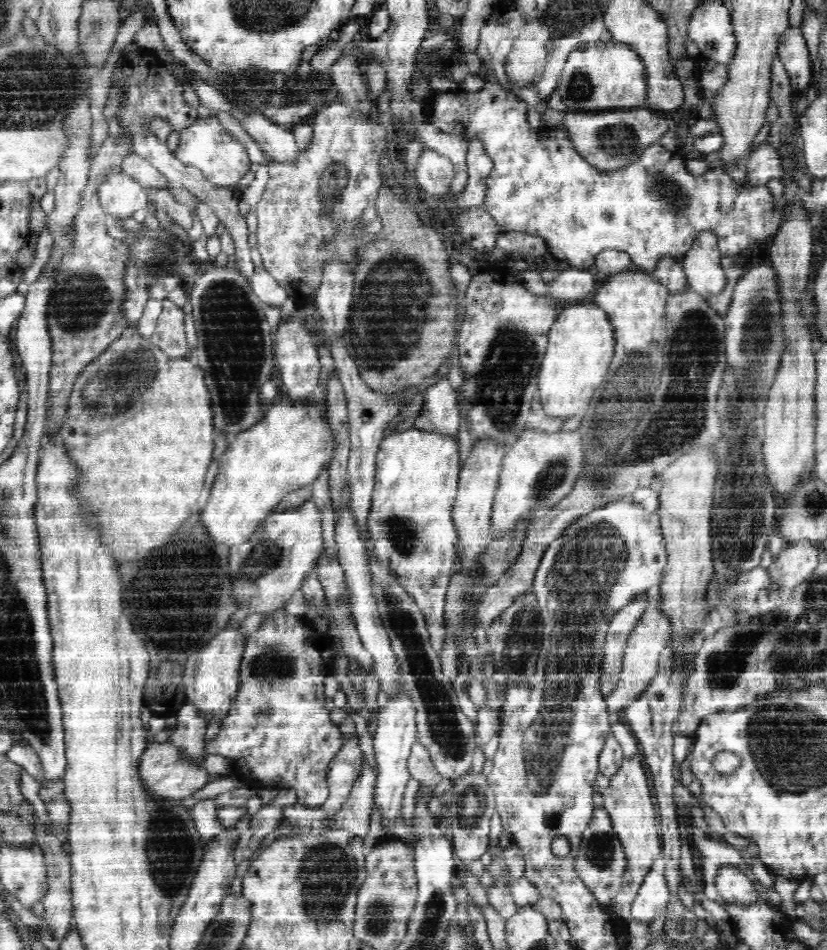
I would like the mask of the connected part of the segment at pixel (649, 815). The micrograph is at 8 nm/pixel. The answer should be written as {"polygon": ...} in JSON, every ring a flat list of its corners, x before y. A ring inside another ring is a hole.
{"polygon":[[640,754,625,759,619,772,610,779,609,786,601,794,604,800,602,808,606,809,610,815,613,832,621,842,627,860,622,888,613,898,615,900,614,911,625,920,631,916,632,902,638,894,642,881,649,874,653,864,660,859,662,852,657,811,652,803,641,759]]}

